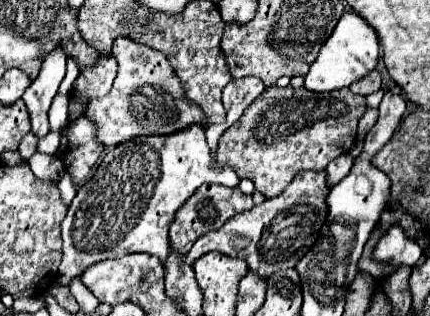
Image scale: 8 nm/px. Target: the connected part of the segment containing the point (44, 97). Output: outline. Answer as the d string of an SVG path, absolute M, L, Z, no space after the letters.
M58 45L54 51L50 51L46 61L42 61L38 77L32 79L30 87L22 95L28 107L28 113L32 117L32 133L38 139L50 133L46 115L48 115L54 95L58 93L58 87L64 75L66 75L66 55L64 55L64 47Z

